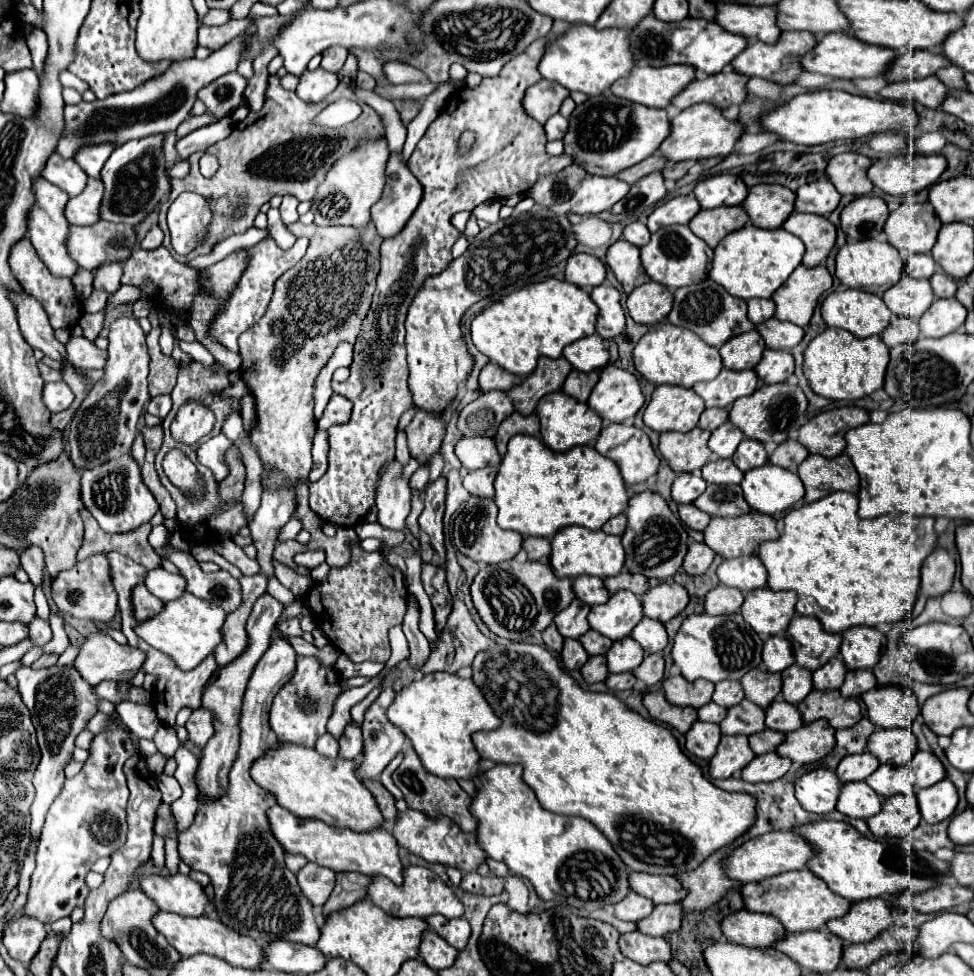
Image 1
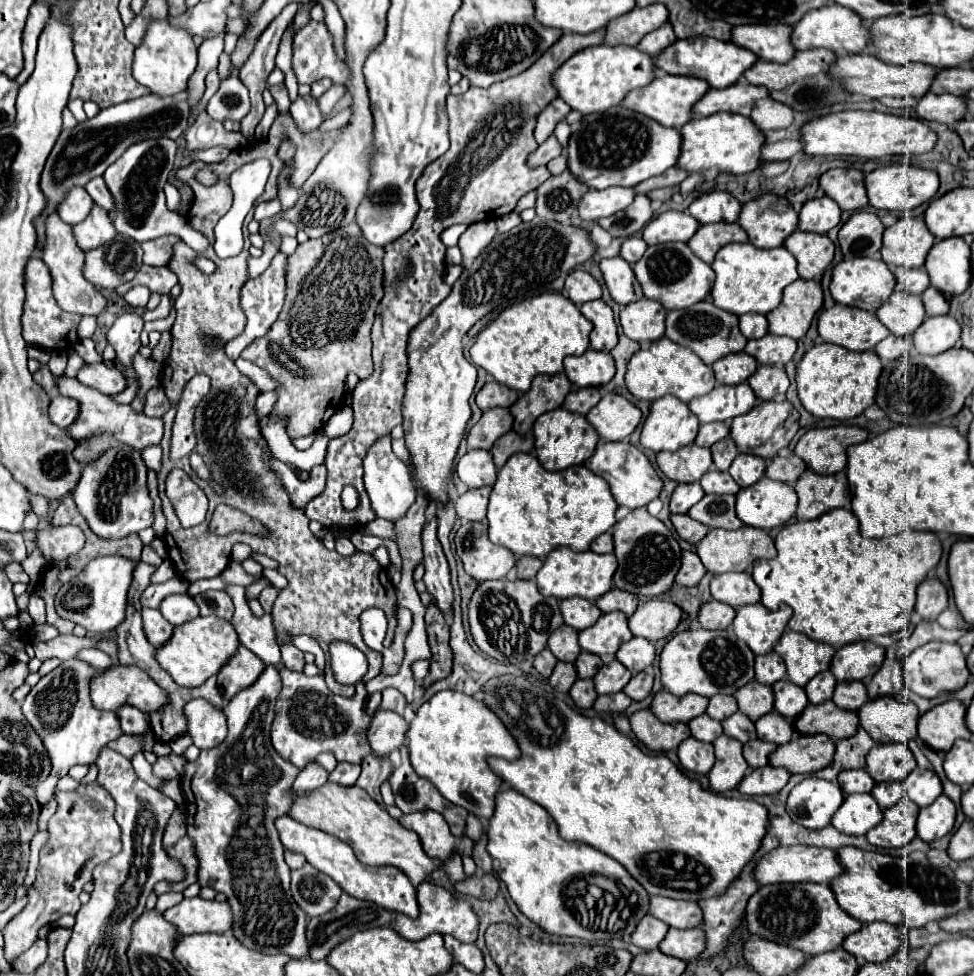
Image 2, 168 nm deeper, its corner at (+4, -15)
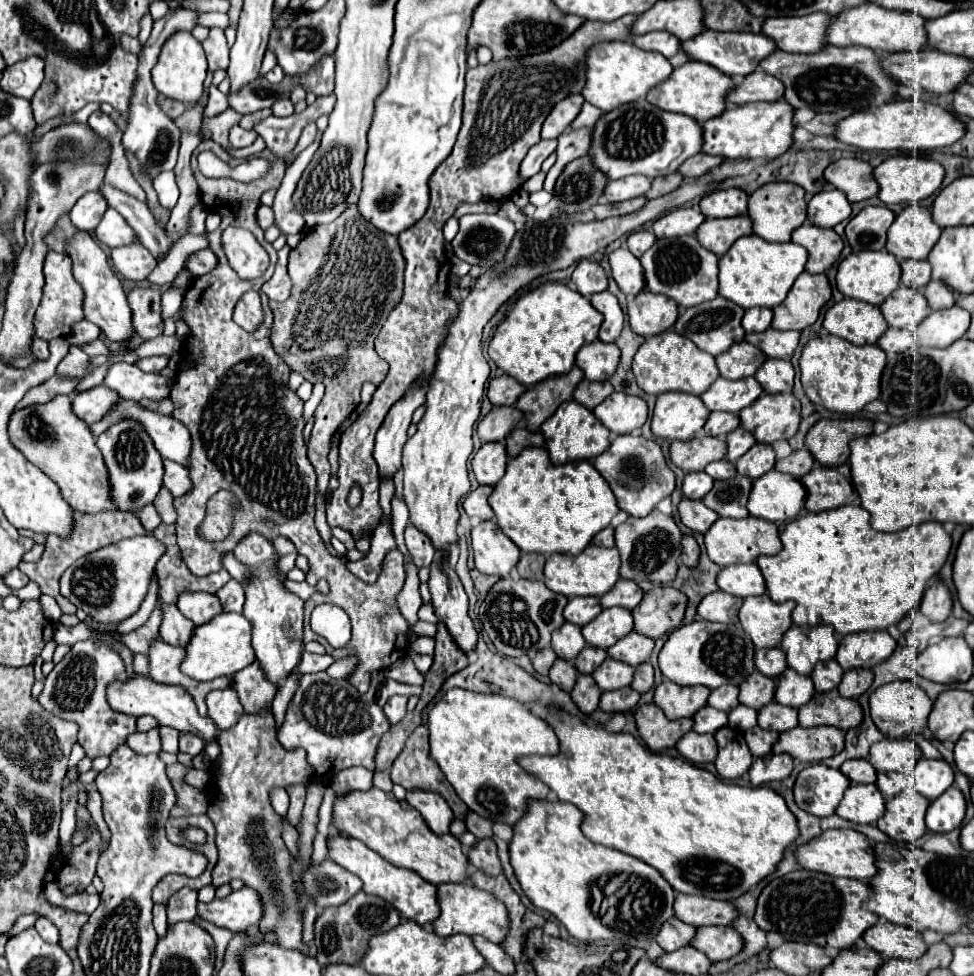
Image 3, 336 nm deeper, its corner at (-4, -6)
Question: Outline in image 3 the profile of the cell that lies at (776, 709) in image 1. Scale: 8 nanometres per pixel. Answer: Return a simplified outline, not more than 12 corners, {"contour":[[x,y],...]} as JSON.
{"contour":[[771,702],[759,710],[759,726],[795,728],[797,710]]}

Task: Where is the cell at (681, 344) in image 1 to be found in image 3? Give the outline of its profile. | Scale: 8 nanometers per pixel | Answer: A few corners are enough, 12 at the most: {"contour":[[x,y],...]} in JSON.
{"contour":[[667,330],[633,358],[647,394],[703,394],[715,358]]}

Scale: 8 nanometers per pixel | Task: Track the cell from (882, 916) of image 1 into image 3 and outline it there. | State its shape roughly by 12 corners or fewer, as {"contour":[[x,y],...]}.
{"contour":[[871,926],[863,940],[883,958],[913,960],[927,946],[907,926]]}

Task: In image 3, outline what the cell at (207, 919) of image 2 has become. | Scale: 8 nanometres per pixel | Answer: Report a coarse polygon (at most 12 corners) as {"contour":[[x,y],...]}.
{"contour":[[243,886],[199,902],[197,918],[237,934],[259,922],[261,898]]}

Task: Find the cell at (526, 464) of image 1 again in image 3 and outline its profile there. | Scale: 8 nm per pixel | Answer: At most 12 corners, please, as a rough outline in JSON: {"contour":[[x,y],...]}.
{"contour":[[509,460],[489,504],[521,552],[575,556],[619,512],[589,460]]}

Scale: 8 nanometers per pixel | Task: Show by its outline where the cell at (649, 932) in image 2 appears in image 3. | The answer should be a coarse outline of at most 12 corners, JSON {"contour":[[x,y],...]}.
{"contour":[[673,916],[661,926],[657,944],[665,952],[687,946],[693,926]]}

